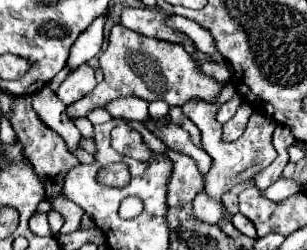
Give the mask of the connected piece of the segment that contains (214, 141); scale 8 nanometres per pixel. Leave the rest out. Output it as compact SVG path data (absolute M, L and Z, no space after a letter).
M190 100L190 104L182 106L182 112L186 118L190 118L202 132L202 148L206 150L206 154L212 158L212 166L210 172L206 174L206 194L220 200L220 196L230 190L232 186L250 180L256 172L264 170L274 158L274 146L272 144L273 131L277 124L270 116L266 116L264 112L255 110L251 115L244 134L236 140L236 142L226 142L222 140L222 124L216 120L216 112L220 108L220 102L208 104L208 102L200 102L200 100Z

